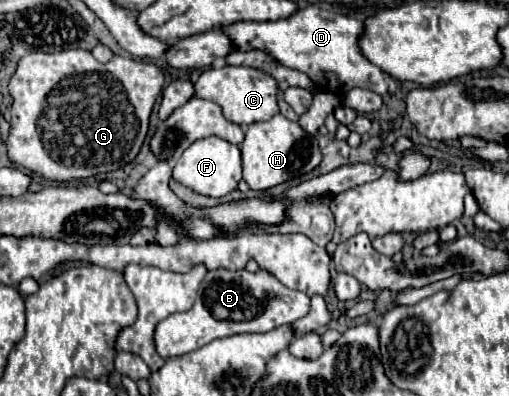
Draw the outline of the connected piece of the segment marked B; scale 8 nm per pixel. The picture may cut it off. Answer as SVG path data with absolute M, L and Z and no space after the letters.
M211 269L201 281L203 289L189 311L173 313L163 319L155 329L157 353L165 359L171 355L191 353L213 339L237 335L243 331L265 333L275 329L277 325L293 323L307 315L309 297L301 291L285 287L275 275L259 269L255 273L249 271L229 271L229 269Z

